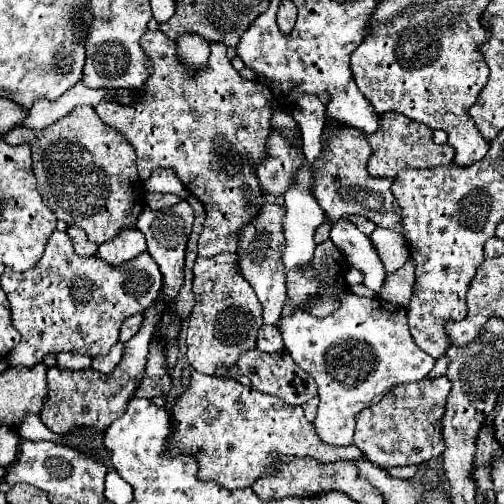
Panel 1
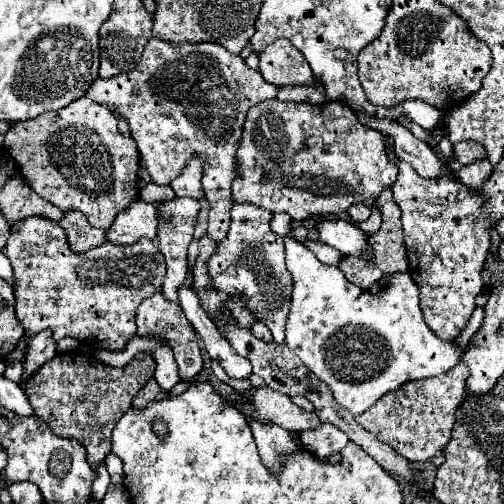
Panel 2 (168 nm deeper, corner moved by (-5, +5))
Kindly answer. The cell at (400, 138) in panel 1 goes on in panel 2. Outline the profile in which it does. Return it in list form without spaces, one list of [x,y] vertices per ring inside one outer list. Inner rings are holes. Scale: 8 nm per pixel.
[[[468,140],[468,142],[458,142],[454,146],[454,160],[460,162],[462,166],[472,164],[472,160],[478,158],[486,158],[486,148],[482,148],[482,144]]]

